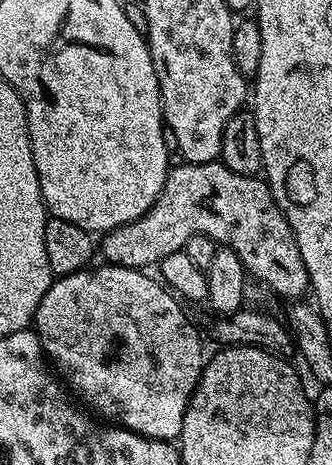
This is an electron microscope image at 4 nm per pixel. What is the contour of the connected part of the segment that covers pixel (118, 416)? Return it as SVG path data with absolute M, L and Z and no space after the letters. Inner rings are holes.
M89 266L84 272L58 276L43 294L32 322L41 351L57 363L56 371L65 375L64 383L89 400L98 417L152 440L176 441L189 396L201 377L201 336L185 317L178 297L154 277L153 281L136 268L100 267Z

